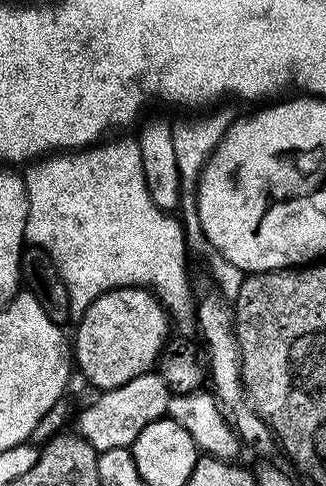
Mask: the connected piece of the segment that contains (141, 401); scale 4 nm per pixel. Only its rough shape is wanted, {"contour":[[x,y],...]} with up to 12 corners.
{"contour":[[148,374],[99,397],[77,432],[100,453],[130,448],[167,416],[172,393]]}

